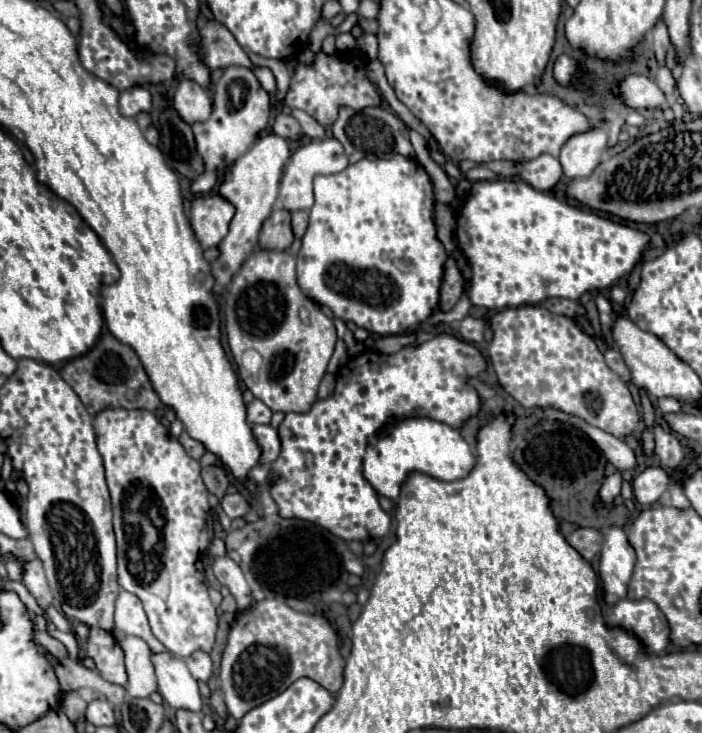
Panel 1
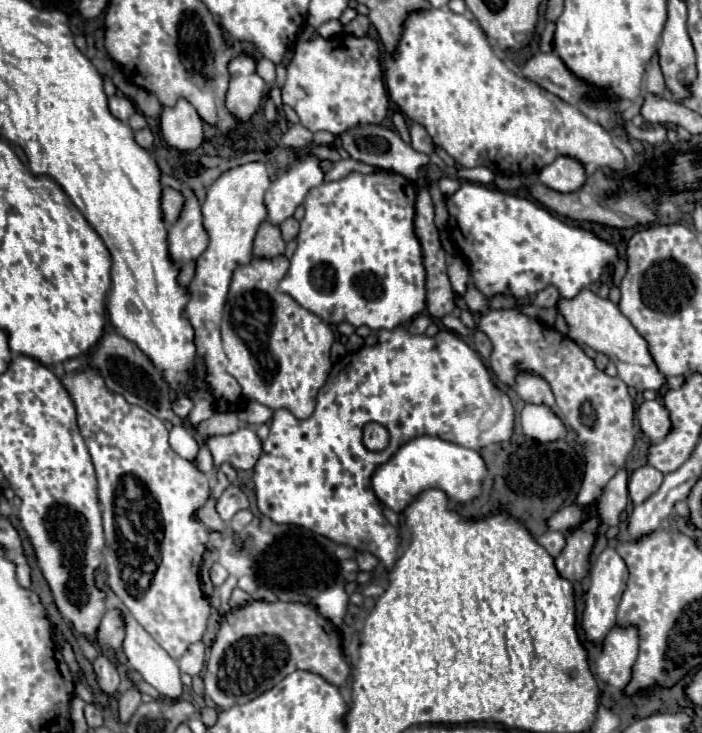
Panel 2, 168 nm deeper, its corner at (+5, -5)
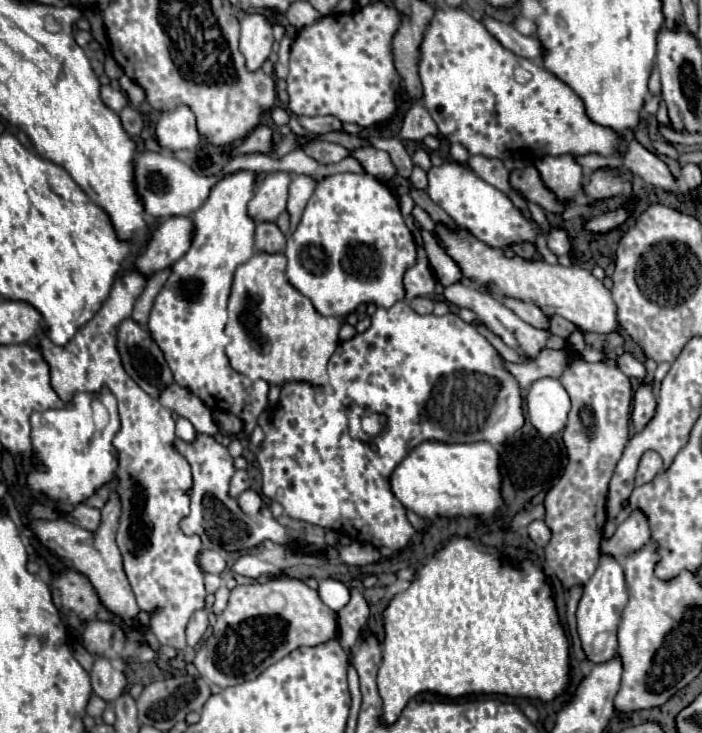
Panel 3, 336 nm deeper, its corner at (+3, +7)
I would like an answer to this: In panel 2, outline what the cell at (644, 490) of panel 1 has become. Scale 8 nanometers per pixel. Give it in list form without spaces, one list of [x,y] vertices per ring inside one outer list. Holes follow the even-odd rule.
[[[650,464],[634,470],[628,480],[628,494],[630,494],[632,502],[642,504],[648,496],[652,496],[660,488],[662,480],[664,480],[664,474],[656,468],[652,468]]]

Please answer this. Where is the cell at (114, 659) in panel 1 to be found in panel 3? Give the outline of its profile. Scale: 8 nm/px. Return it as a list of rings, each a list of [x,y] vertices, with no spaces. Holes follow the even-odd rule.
[[[96,656],[94,666],[90,670],[94,694],[98,694],[106,702],[114,702],[126,690],[126,678],[120,670],[114,670],[110,660],[104,656]]]

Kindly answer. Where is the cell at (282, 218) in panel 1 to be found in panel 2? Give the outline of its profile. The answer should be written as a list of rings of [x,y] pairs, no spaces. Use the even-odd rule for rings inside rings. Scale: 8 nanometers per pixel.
[[[266,220],[260,224],[258,234],[254,238],[254,256],[272,258],[280,254],[284,254],[284,240],[280,234],[280,228]]]

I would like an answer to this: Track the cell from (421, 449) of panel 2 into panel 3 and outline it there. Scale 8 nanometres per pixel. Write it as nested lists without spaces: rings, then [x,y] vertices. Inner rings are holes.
[[[422,442],[416,446],[392,474],[394,496],[422,518],[466,516],[490,518],[504,504],[500,494],[502,474],[498,468],[498,452],[490,442],[476,444],[440,444]]]

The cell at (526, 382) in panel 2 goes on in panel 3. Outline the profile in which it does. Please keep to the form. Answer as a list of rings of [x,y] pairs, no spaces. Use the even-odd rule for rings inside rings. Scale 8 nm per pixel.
[[[456,282],[456,284],[450,284],[444,288],[444,298],[452,304],[456,304],[458,308],[468,308],[472,312],[478,314],[478,318],[488,326],[488,330],[492,330],[494,334],[498,334],[504,344],[508,344],[512,350],[516,350],[522,358],[536,358],[540,354],[540,350],[544,348],[546,344],[546,338],[548,338],[548,332],[544,330],[538,330],[530,324],[526,324],[524,320],[520,320],[512,310],[508,310],[500,300],[496,300],[492,294],[486,294],[486,292],[478,292],[476,288],[472,286],[466,286],[462,282]]]

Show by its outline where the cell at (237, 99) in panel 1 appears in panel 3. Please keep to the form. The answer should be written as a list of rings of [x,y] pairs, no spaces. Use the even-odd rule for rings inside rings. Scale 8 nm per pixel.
[[[246,14],[240,32],[240,52],[246,58],[246,66],[256,70],[272,52],[272,24],[264,14]]]

